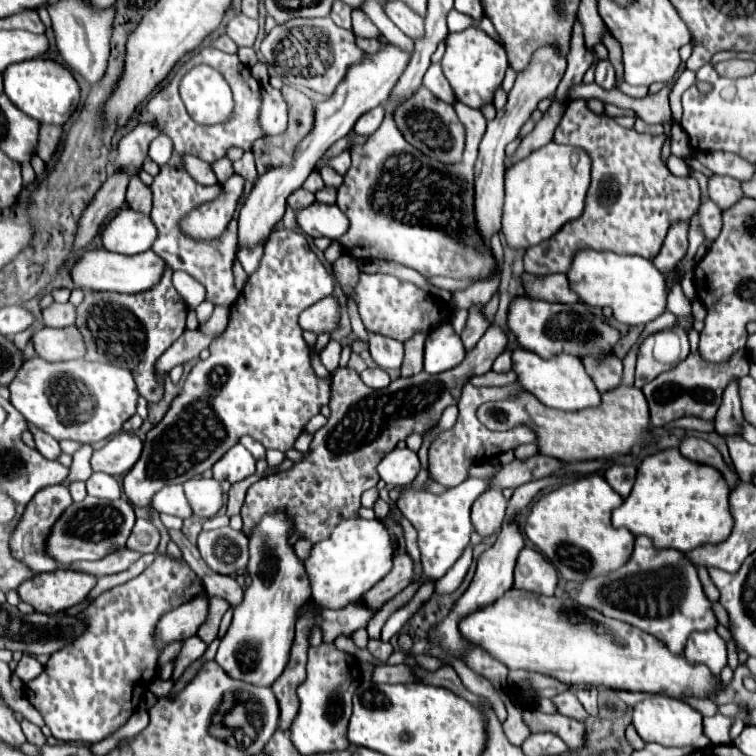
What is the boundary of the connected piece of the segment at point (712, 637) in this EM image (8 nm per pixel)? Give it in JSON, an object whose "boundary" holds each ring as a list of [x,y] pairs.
{"boundary":[[[715,630],[691,632],[685,644],[685,656],[687,660],[695,660],[695,664],[707,664],[715,674],[719,674],[727,664],[725,642]]]}

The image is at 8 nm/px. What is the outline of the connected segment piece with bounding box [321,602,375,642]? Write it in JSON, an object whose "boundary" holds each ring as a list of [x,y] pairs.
{"boundary":[[[347,604],[339,610],[323,610],[323,642],[333,642],[339,634],[353,634],[357,628],[365,628],[375,612],[367,612],[367,608],[359,608],[359,604]]]}

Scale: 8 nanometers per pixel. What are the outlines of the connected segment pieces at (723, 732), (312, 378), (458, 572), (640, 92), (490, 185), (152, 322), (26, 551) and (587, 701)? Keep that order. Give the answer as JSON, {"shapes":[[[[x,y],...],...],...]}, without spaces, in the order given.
{"shapes":[[[[715,714],[713,718],[705,718],[703,722],[703,730],[709,736],[709,740],[713,744],[729,744],[729,728],[737,718],[729,718],[723,714]]],[[[287,228],[269,234],[259,268],[247,278],[239,298],[231,306],[229,326],[209,346],[211,356],[199,360],[191,368],[163,420],[147,432],[141,458],[123,480],[123,492],[131,504],[147,506],[159,488],[167,484],[183,484],[185,480],[213,468],[213,464],[245,434],[259,440],[265,448],[279,448],[281,452],[293,448],[293,442],[299,438],[305,424],[329,402],[329,384],[319,380],[311,368],[311,350],[303,340],[299,314],[315,302],[331,296],[333,290],[335,280],[331,270],[327,270],[309,248],[305,236]]],[[[469,544],[469,546],[465,548],[465,552],[461,554],[461,558],[447,570],[447,574],[441,576],[441,578],[435,582],[435,594],[441,594],[441,596],[443,596],[443,594],[455,592],[455,590],[461,586],[467,570],[469,570],[469,566],[471,566],[471,562],[473,562],[473,544]]],[[[621,80],[618,84],[618,89],[621,92],[625,92],[625,94],[629,94],[630,97],[633,98],[643,98],[648,94],[648,87],[645,86],[629,86],[629,84],[625,84],[625,80]]],[[[541,48],[535,52],[535,62],[531,62],[531,68],[527,72],[517,74],[515,86],[509,92],[509,100],[503,110],[497,112],[497,118],[487,122],[487,132],[483,134],[483,140],[479,144],[479,158],[475,164],[475,216],[479,216],[479,228],[483,228],[483,236],[487,240],[493,232],[499,232],[499,220],[501,220],[501,208],[503,208],[503,172],[505,172],[505,146],[513,142],[519,136],[521,126],[529,120],[531,112],[537,108],[537,104],[543,98],[549,98],[555,94],[557,84],[563,78],[565,72],[565,58],[561,58],[555,48]]],[[[167,268],[161,284],[151,292],[141,294],[117,294],[117,292],[85,292],[85,300],[77,308],[75,326],[83,332],[87,344],[87,360],[107,362],[119,368],[131,370],[139,394],[147,402],[159,402],[163,386],[155,384],[155,360],[183,334],[187,304],[171,282],[173,270]]],[[[47,486],[43,490],[39,490],[31,504],[27,504],[23,516],[19,518],[19,524],[15,528],[15,532],[11,534],[11,540],[9,540],[9,548],[11,548],[11,554],[13,558],[17,558],[19,562],[23,562],[33,574],[39,574],[39,572],[51,572],[51,570],[57,570],[61,568],[59,564],[55,564],[55,560],[51,560],[45,552],[43,552],[43,540],[47,538],[47,532],[51,530],[51,524],[55,524],[55,520],[63,514],[63,510],[71,504],[71,494],[65,486]]],[[[579,692],[577,698],[583,704],[583,708],[587,708],[589,716],[593,716],[593,718],[599,716],[597,714],[597,692]]]]}

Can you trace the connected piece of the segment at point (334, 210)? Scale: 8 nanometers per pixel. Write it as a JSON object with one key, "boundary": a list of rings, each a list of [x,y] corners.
{"boundary":[[[313,202],[309,208],[297,212],[297,222],[303,232],[313,238],[325,236],[331,240],[339,240],[349,228],[349,218],[339,210],[337,204]]]}

